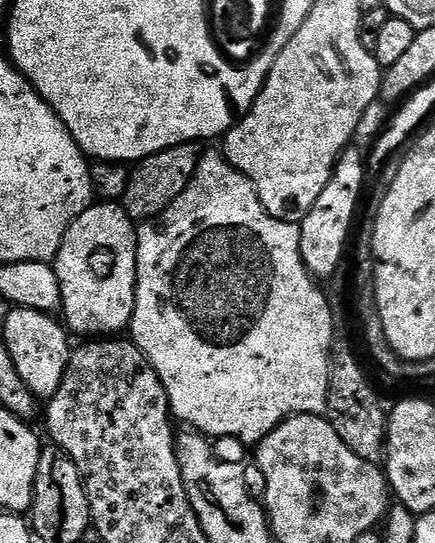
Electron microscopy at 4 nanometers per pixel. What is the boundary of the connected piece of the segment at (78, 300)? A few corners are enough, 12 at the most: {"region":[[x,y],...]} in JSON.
{"region":[[116,201],[70,225],[54,266],[73,336],[132,322],[137,228]]}

